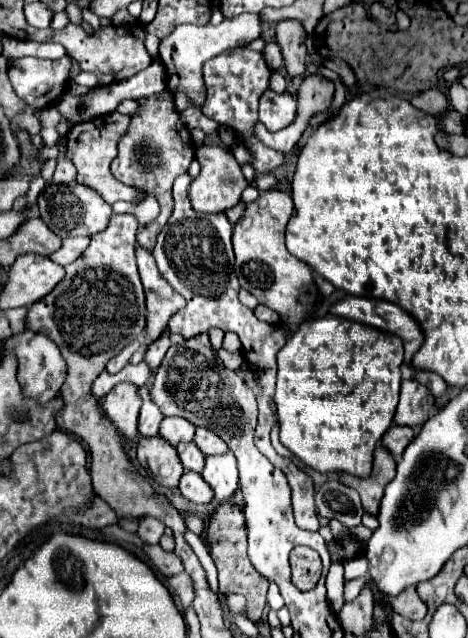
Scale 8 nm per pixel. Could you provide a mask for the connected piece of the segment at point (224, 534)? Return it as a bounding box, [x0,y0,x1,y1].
[205,502,269,622]

